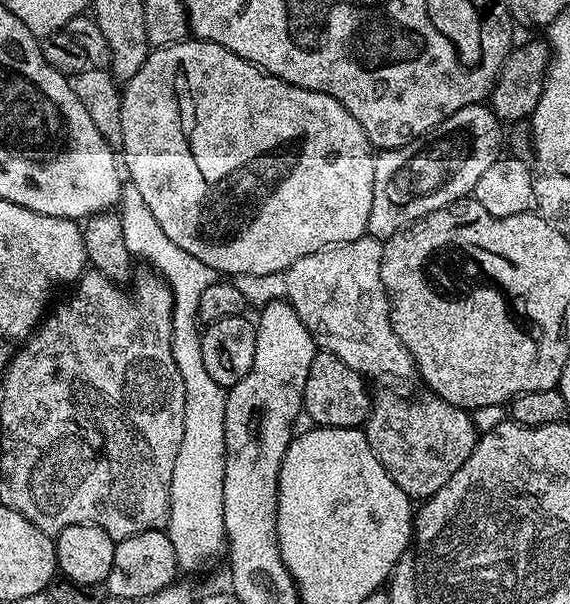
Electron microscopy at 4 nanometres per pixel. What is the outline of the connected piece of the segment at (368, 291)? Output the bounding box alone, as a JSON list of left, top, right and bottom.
[285,236,416,379]

